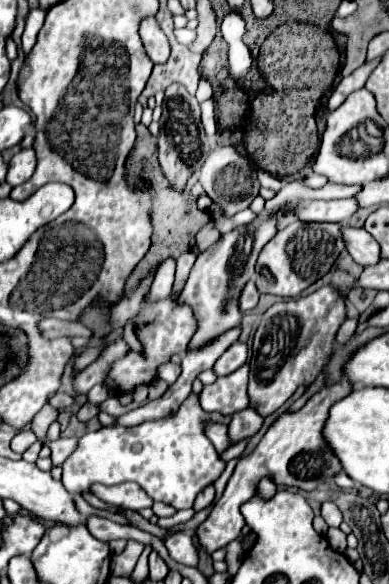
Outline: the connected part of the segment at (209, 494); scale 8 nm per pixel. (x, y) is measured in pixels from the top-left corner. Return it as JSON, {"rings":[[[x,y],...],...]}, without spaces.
{"rings":[[[209,486],[209,488],[205,488],[205,492],[201,492],[201,496],[197,496],[197,500],[195,500],[195,510],[199,512],[199,510],[203,510],[203,508],[207,508],[211,502],[213,502],[213,498],[215,498],[215,488],[213,486]]]}

